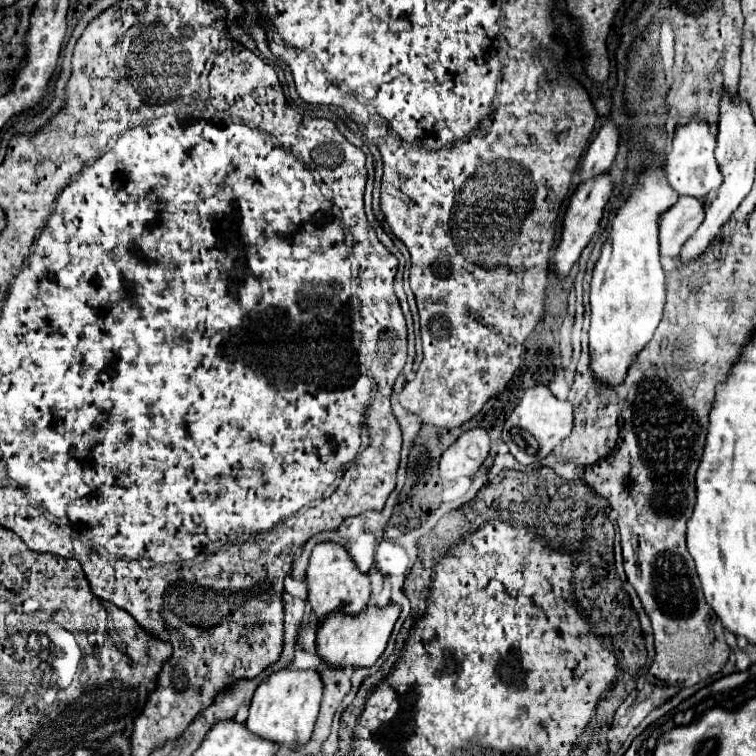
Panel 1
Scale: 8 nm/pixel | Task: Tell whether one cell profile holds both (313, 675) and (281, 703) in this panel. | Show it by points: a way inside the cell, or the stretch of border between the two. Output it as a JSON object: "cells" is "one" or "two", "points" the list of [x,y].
{"cells":"one","points":[[282,703]]}

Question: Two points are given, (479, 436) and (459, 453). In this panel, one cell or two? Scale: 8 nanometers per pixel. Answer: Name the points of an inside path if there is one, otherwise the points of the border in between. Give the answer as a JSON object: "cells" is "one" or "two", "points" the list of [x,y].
{"cells":"one","points":[[463,445]]}

